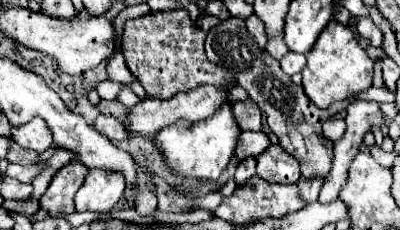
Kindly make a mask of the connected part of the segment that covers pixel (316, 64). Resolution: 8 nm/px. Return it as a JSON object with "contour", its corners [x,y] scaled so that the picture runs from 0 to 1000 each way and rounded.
{"contour":[[[840,87],[820,96],[820,113],[795,157],[780,217],[765,226],[765,252],[770,252],[770,278],[755,304],[755,330],[760,330],[755,374],[765,417],[795,470],[820,470],[830,443],[870,435],[885,409],[920,391],[930,374],[930,296],[935,296],[930,252],[900,200],[885,139]]]}

